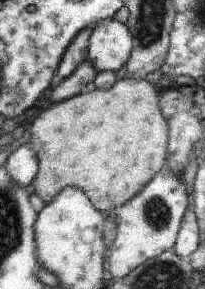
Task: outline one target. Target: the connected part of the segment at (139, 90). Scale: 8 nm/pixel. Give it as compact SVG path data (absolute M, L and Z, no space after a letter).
M127 77L111 90L96 88L67 102L55 104L37 116L30 131L31 146L43 161L39 178L34 182L35 193L46 204L53 204L55 197L67 188L81 188L104 215L110 215L115 208L125 206L127 202L137 198L170 160L170 121L163 112L158 86L151 84L149 80Z

